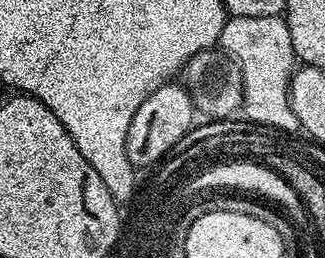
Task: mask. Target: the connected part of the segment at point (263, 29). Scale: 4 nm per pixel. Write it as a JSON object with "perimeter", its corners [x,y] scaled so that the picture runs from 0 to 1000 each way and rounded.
{"perimeter":[[[708,62],[680,120],[674,182],[695,202],[742,271],[748,438],[778,469],[778,484],[840,504],[917,512],[926,481],[911,457],[892,403],[892,310],[911,271],[911,221],[895,163],[895,132],[868,62],[828,62],[825,70],[751,70],[748,62]]]}

